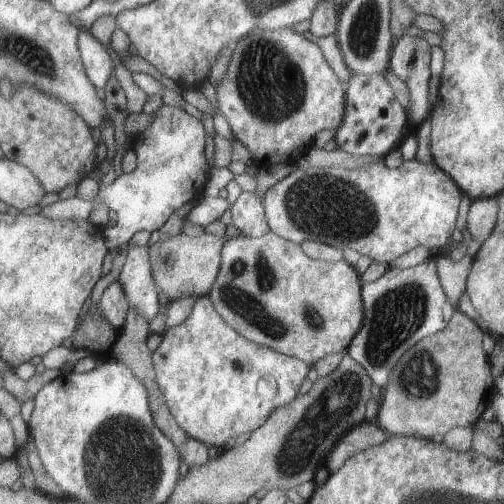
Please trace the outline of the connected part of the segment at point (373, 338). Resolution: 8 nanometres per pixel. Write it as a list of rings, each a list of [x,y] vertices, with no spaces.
[[[431,258],[408,269],[389,268],[380,280],[363,284],[361,291],[365,317],[346,351],[383,390],[400,356],[422,338],[446,328],[456,308],[448,300]]]

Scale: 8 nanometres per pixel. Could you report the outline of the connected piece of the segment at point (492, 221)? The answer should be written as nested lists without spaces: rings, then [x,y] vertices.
[[[480,198],[471,200],[467,216],[467,228],[474,240],[482,244],[496,226],[498,216],[498,200],[496,198]]]

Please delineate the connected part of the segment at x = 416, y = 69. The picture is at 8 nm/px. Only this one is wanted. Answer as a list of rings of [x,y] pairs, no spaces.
[[[404,35],[394,41],[388,70],[399,76],[410,90],[409,119],[420,125],[431,112],[428,100],[431,46],[422,37]]]

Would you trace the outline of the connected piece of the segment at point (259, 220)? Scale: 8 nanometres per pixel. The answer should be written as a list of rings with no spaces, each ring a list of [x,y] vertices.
[[[242,191],[229,208],[232,212],[232,224],[240,230],[242,235],[257,238],[271,231],[263,201],[256,196],[256,193]]]

